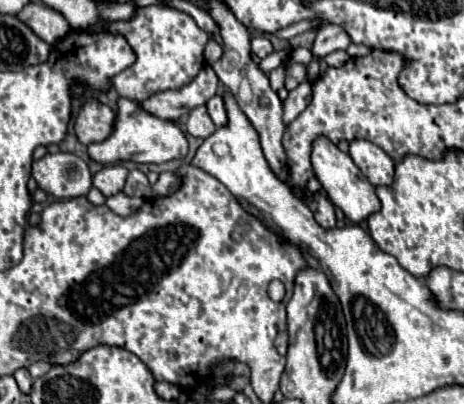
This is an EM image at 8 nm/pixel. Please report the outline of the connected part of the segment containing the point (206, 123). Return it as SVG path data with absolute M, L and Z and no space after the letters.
M204 105L198 107L198 109L194 109L194 113L188 115L186 131L188 131L190 135L202 137L202 139L210 137L210 135L216 131L216 125L212 123L212 119L210 119L210 115L208 115L208 111L206 111Z

